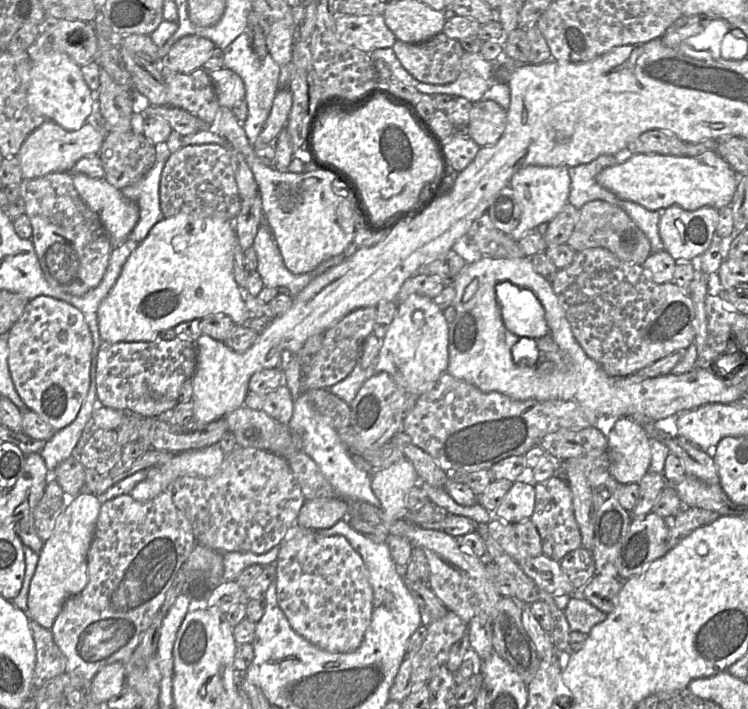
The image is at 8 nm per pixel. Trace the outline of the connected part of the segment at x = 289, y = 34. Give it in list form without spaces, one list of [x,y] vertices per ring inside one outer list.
[[[292,7],[286,16],[278,21],[271,22],[266,37],[268,54],[280,66],[292,61],[295,43],[295,29],[303,20],[306,8]]]

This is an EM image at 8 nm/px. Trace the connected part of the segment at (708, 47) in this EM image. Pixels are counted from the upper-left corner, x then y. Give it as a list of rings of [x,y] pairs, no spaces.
[[[701,17],[698,21],[703,29],[688,37],[685,43],[697,51],[706,51],[713,59],[720,57],[720,47],[730,43],[728,33],[732,31],[730,24],[718,17]]]

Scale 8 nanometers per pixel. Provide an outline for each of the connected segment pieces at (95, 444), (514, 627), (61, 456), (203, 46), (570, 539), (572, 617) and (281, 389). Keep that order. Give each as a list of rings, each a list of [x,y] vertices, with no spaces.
[[[98,428],[78,458],[86,469],[94,469],[99,474],[106,475],[121,462],[122,449],[116,430]]]
[[[501,595],[491,612],[491,632],[494,652],[505,660],[527,685],[538,672],[541,658],[522,623],[522,608],[523,605],[516,600]]]
[[[95,357],[91,367],[91,385],[83,405],[73,422],[57,431],[39,451],[50,473],[67,459],[77,446],[87,423],[92,418],[94,408],[98,405],[95,385]]]
[[[184,36],[171,47],[167,55],[167,65],[177,72],[191,73],[203,68],[215,48],[215,43],[209,38]]]
[[[557,475],[534,485],[535,508],[530,521],[536,526],[542,541],[542,555],[561,561],[565,555],[582,548],[581,533],[574,515],[572,493],[567,483]]]
[[[579,595],[571,596],[564,613],[572,631],[586,634],[607,618],[606,613]]]
[[[282,385],[268,392],[249,392],[244,406],[263,411],[279,422],[287,425],[291,420],[295,398],[287,386]]]

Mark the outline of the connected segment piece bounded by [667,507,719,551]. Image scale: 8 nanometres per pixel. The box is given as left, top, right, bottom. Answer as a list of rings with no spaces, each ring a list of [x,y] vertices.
[[[684,507],[669,523],[668,551],[695,529],[715,521],[719,515],[699,507]]]

